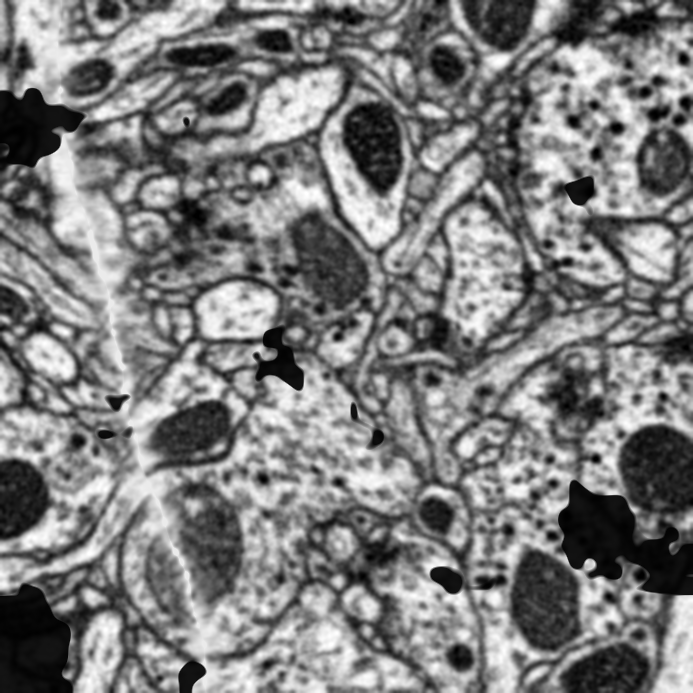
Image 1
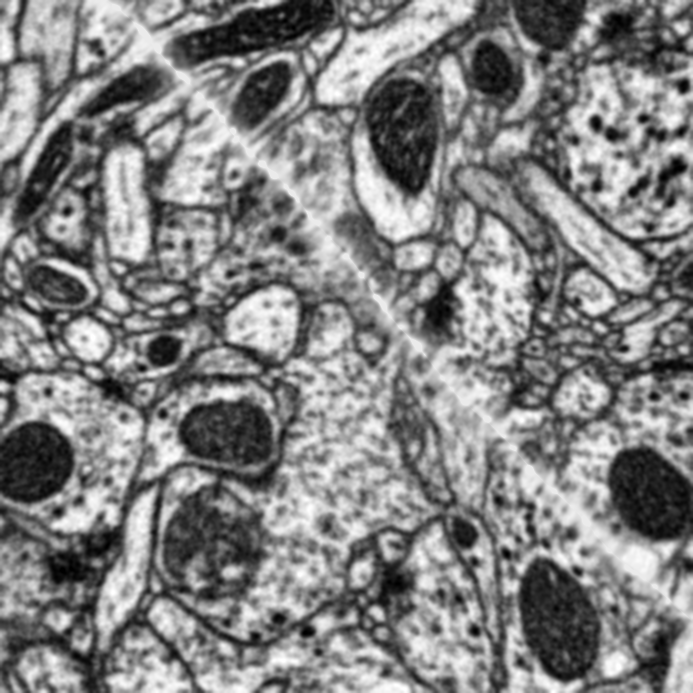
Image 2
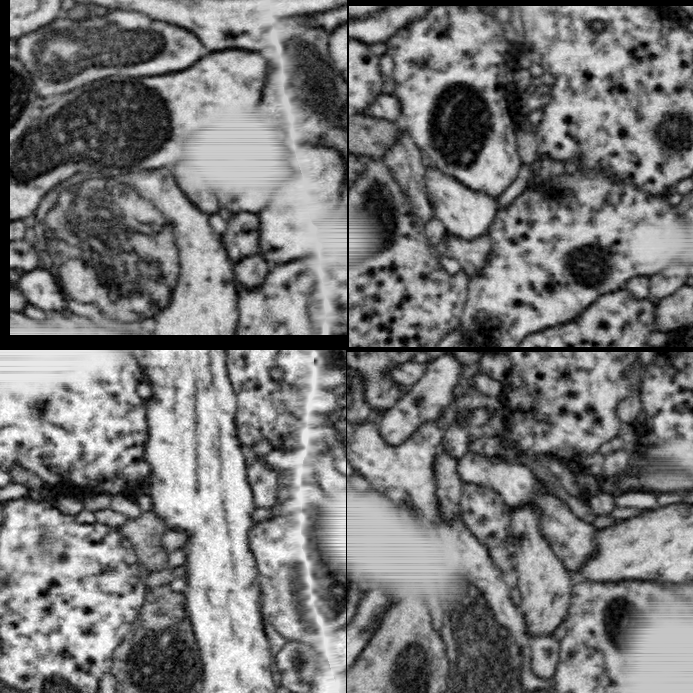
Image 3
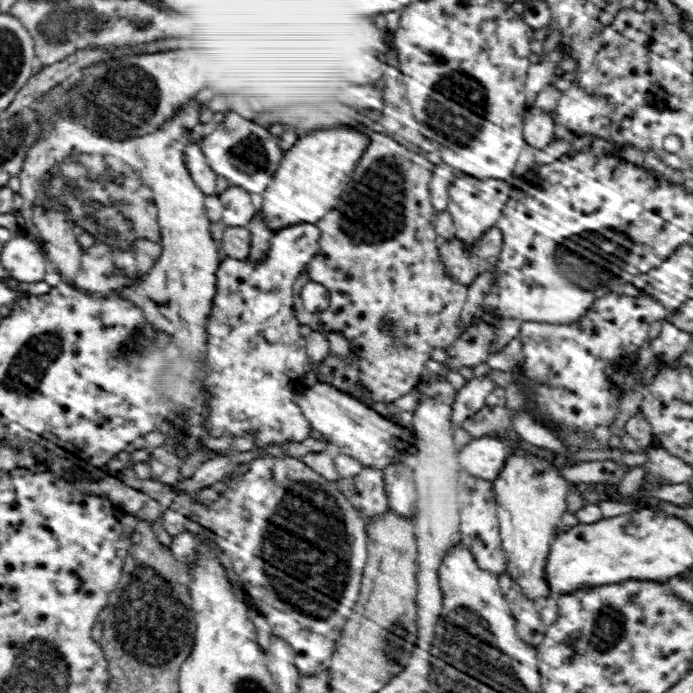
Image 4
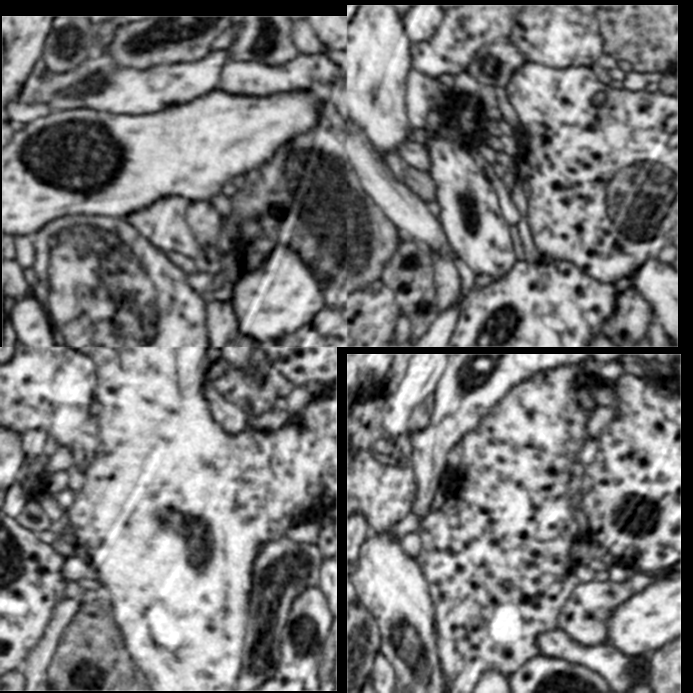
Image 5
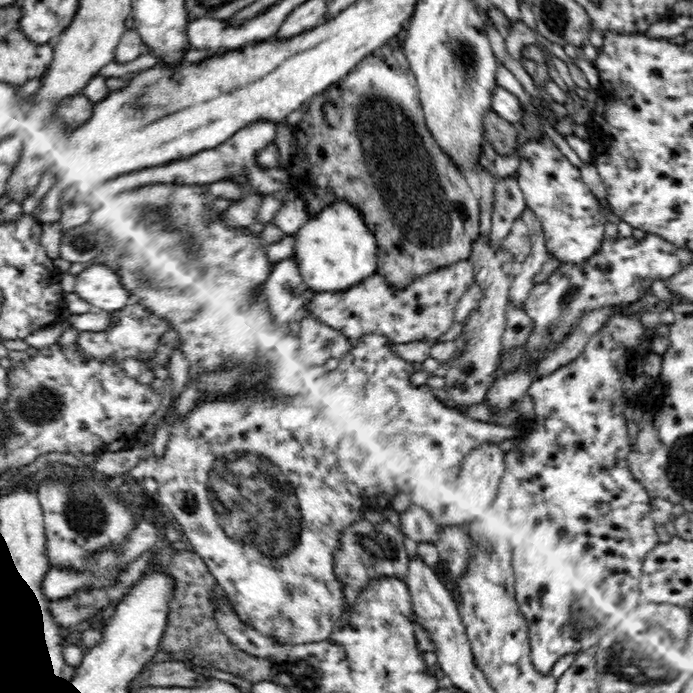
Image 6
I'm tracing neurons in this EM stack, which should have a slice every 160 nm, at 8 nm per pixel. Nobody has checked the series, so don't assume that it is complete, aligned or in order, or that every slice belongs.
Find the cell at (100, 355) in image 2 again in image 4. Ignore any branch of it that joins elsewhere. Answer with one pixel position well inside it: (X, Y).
(22, 259)

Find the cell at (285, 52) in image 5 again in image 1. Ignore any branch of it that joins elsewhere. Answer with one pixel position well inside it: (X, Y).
(228, 110)

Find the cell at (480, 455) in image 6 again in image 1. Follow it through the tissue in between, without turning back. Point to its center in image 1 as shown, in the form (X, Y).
(442, 515)

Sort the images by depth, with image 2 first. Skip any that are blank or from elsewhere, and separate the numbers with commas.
2, 1, 6, 5, 3, 4

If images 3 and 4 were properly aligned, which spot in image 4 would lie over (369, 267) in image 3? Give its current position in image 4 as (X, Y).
(369, 258)

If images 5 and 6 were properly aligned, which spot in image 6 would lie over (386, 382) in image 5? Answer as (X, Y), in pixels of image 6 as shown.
(458, 339)

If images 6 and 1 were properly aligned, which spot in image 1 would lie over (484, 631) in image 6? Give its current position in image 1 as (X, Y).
(428, 618)

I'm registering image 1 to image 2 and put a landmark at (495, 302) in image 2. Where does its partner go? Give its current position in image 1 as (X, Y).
(483, 308)

